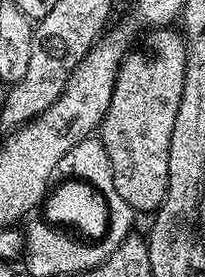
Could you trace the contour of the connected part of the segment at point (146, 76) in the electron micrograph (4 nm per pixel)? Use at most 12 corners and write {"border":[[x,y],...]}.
{"border":[[152,29],[120,62],[98,128],[136,213],[166,197],[183,38]]}

